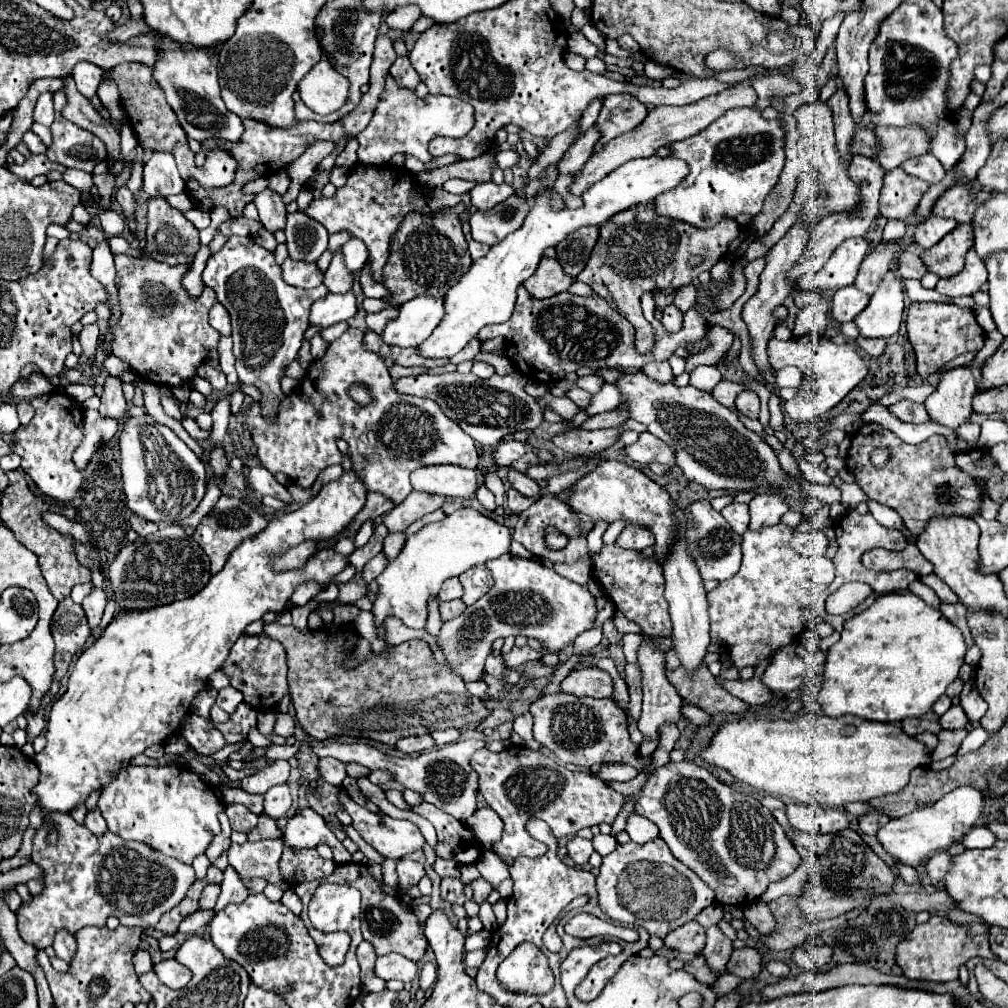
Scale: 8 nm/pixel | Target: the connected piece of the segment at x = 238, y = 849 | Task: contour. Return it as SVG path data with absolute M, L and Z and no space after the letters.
M261 840L261 842L245 842L245 844L231 844L227 850L229 864L237 870L241 878L263 878L269 884L289 890L289 884L283 882L279 872L283 844L281 840Z

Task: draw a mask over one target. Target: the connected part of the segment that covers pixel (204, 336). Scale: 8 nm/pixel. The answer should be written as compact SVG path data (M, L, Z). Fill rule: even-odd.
M115 254L115 286L121 306L119 326L113 332L113 354L127 362L141 378L157 386L179 386L197 374L207 356L207 348L215 348L219 332L209 326L207 312L217 302L215 292L205 288L199 298L189 298L181 286L185 266L169 266L157 260L131 258ZM161 288L163 292L155 292Z

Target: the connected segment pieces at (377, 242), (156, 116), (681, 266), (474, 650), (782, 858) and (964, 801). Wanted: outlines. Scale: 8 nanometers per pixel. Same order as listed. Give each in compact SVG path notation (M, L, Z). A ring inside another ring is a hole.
M357 162L348 174L347 184L341 186L333 198L313 200L305 214L321 222L329 234L347 230L351 238L363 240L369 252L367 262L371 264L371 276L375 282L383 284L383 266L389 258L389 240L397 232L401 220L411 212L431 212L429 206L413 206L411 192L415 186L415 176L397 176L397 170L391 166L369 166Z
M129 62L129 64L119 64L113 70L105 72L105 78L111 78L117 82L119 88L119 96L121 96L121 104L123 110L127 114L129 124L135 128L135 134L141 142L143 148L153 150L153 152L161 152L161 150L169 150L175 160L177 160L177 168L183 180L187 180L189 176L193 176L195 172L195 154L189 150L187 144L187 134L181 128L181 124L177 122L175 112L169 108L169 104L165 102L163 90L159 88L159 84L153 80L151 76L151 68L145 64L137 64L137 62Z
M651 202L637 204L635 208L619 212L619 216L613 216L611 220L607 220L607 224L599 226L599 240L595 244L595 250L591 252L593 256L583 272L579 272L577 280L591 286L593 292L603 298L605 294L609 294L609 300L613 302L609 284L619 278L619 312L629 322L633 322L637 330L637 350L647 352L653 346L653 332L639 306L639 298L651 288L651 282L647 278L663 278L663 286L683 288L691 284L693 278L697 278L705 270L711 270L729 252L729 244L731 240L735 240L735 236L739 236L739 228L741 226L735 220L719 222L715 224L715 228L695 228L691 224L671 220L669 216L659 216ZM691 256L703 256L705 262L697 268L689 268L687 260Z
M503 554L489 560L485 566L493 576L491 590L461 616L445 622L439 634L439 646L447 658L447 668L465 682L481 678L483 662L491 652L495 638L535 638L547 652L561 654L581 632L593 628L597 602L585 586L559 576L539 560L527 560L513 554Z
M667 762L651 772L639 794L633 796L633 810L657 824L671 854L715 892L721 906L743 906L761 898L771 882L789 876L799 866L799 852L771 810L757 798L719 782L695 762Z
M959 786L953 792L945 794L941 800L937 800L933 806L925 806L925 808L913 810L911 814L903 816L903 818L889 820L877 832L877 838L883 844L883 848L887 850L887 854L897 856L905 864L917 868L933 852L945 850L951 844L959 842L977 824L983 810L985 810L985 794L973 786Z

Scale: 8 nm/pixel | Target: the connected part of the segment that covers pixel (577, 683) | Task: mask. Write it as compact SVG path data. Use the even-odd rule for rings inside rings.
M601 668L573 670L563 682L561 690L575 696L591 696L591 698L611 698L613 680Z

